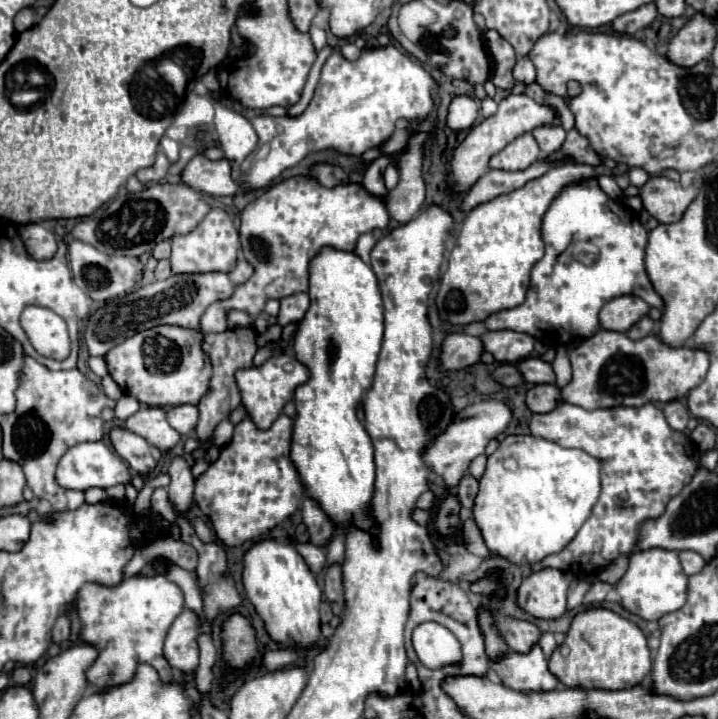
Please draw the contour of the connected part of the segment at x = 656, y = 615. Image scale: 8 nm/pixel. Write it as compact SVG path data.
M647 549L635 551L629 559L629 567L625 575L615 585L617 593L621 595L621 607L645 621L659 621L665 613L677 611L685 603L687 593L687 577L681 571L677 551L665 549Z

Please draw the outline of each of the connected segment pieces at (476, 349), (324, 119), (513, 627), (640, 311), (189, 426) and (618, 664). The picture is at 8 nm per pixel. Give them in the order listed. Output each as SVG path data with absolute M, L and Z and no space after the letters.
M451 333L443 345L439 355L441 371L459 371L479 361L483 353L483 343L479 337L471 337L465 333Z
M395 45L363 49L359 59L345 59L339 51L331 53L323 65L321 79L309 107L297 117L267 117L251 119L259 143L253 153L241 163L241 181L249 189L269 187L285 169L297 165L309 153L335 149L343 155L363 155L367 149L381 147L395 133L399 119L409 121L409 131L415 131L421 119L427 119L435 107L433 93L439 85L435 77L401 53Z
M499 617L495 621L495 627L499 635L505 639L507 647L517 653L527 653L531 645L537 643L537 639L541 637L541 631L537 625L529 621L519 621L513 617Z
M623 295L607 301L599 311L599 323L603 329L625 333L631 325L635 325L643 315L647 315L649 305L633 295Z
M179 405L167 409L167 421L181 435L191 435L199 419L199 409L195 405Z
M587 609L577 613L563 647L569 655L563 657L561 647L557 647L549 659L549 671L567 687L607 691L631 689L641 685L651 671L651 655L643 631L609 609Z

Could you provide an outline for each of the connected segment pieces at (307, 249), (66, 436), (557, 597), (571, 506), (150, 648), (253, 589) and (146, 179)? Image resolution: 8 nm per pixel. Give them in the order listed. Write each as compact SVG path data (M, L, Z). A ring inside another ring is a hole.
M297 175L285 181L279 181L269 187L261 197L257 197L253 203L249 203L241 211L241 245L247 261L255 267L255 273L249 281L241 283L235 287L233 295L225 301L215 301L209 305L209 309L201 315L201 331L203 333L223 333L227 329L227 315L229 311L245 311L251 317L261 315L267 297L269 299L283 299L287 295L307 291L309 289L309 261L323 249L323 247L333 247L341 251L353 251L359 235L373 231L373 229L385 229L389 227L389 213L381 197L371 195L361 183L341 183L335 187L323 187L315 177L307 175ZM252 247L267 247L267 257L265 253L257 253Z
M25 357L23 379L17 389L17 409L1 417L3 455L23 467L27 485L35 497L47 499L55 511L73 511L85 503L81 491L65 491L55 483L55 467L69 447L103 437L101 411L105 407L115 407L115 401L77 369L51 371L35 359Z
M557 569L531 573L517 589L517 605L535 619L557 619L565 613L571 583L573 577Z
M509 435L497 451L487 457L487 469L479 479L479 493L473 505L473 519L485 545L511 563L537 563L547 555L559 553L581 529L599 497L601 463L581 449L565 449L533 435Z
M135 575L123 579L121 585L111 587L85 583L77 593L75 607L81 623L81 643L93 645L97 649L97 659L85 671L89 689L93 693L105 693L113 687L133 681L133 673L141 663L155 667L165 685L173 683L173 669L163 657L163 639L173 619L183 609L183 593L173 581L165 579L163 575Z
M261 539L257 541L245 555L243 555L243 587L247 593L247 599L253 603L255 611L263 619L269 635L277 643L289 641L289 637L295 639L297 645L309 647L319 637L319 605L321 605L321 589L315 581L315 575L307 567L305 559L297 553L295 547L291 547L285 541L277 539Z
M159 153L155 165L153 167L147 167L147 169L141 169L137 173L137 179L141 183L157 183L157 181L161 181L165 177L167 169L169 169L169 161L167 161L167 157L163 153Z

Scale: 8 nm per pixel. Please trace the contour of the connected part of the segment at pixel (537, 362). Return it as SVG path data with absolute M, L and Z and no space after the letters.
M527 357L527 359L519 361L517 369L525 383L553 383L555 381L551 363L545 363L539 357Z

